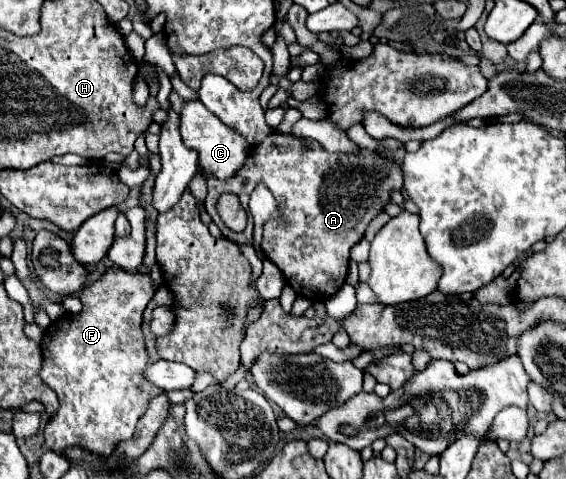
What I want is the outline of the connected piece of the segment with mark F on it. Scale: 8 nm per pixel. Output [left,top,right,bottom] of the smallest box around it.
[40,267,162,455]

